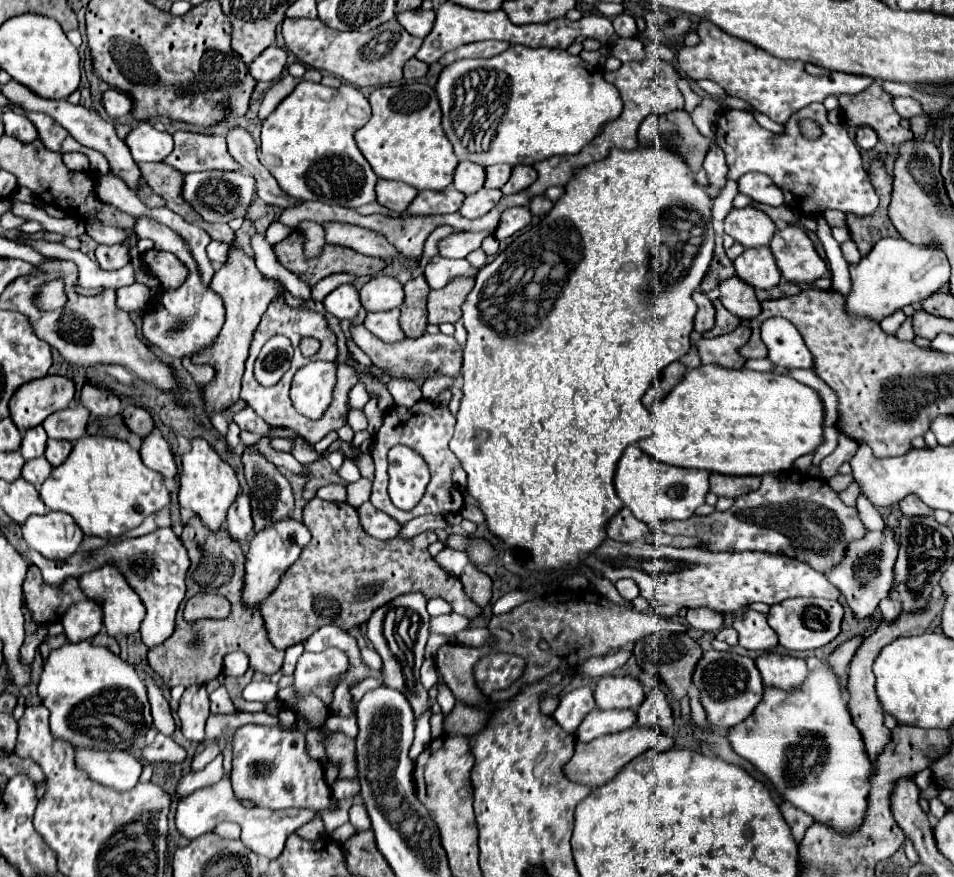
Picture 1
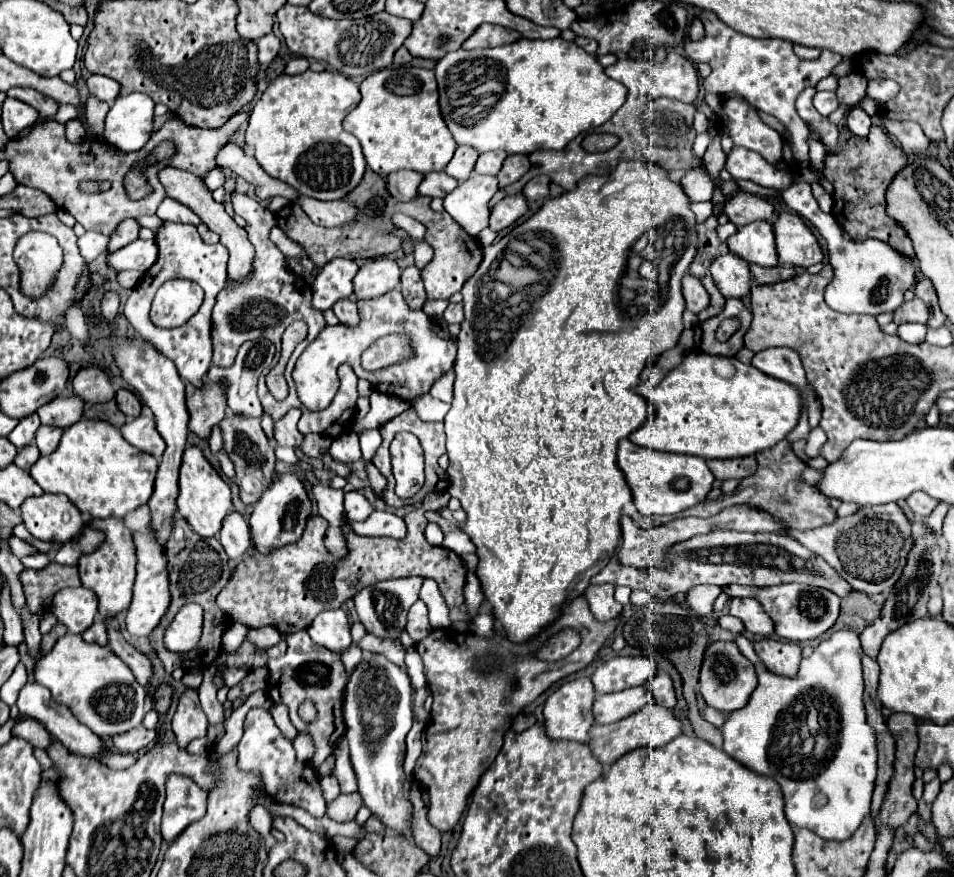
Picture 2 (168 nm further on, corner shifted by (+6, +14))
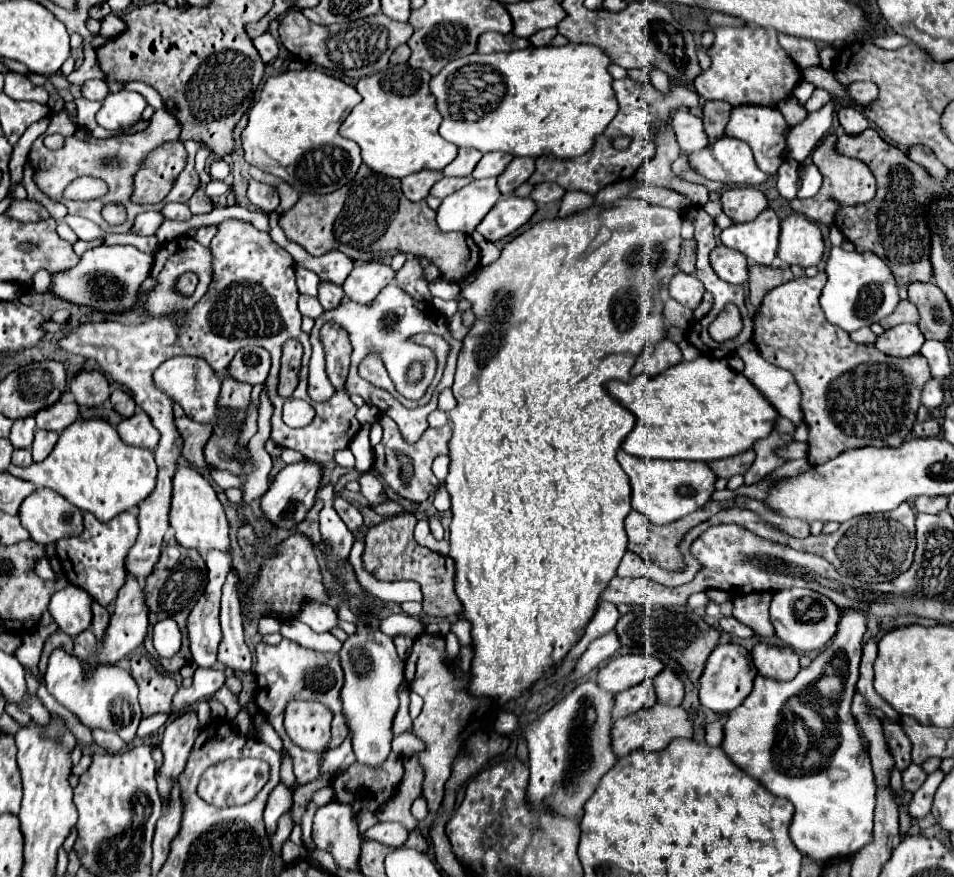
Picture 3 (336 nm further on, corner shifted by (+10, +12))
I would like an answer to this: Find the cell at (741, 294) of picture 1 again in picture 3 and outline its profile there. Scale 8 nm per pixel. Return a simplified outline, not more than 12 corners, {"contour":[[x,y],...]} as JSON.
{"contour":[[723,244],[711,250],[715,274],[747,282],[747,258]]}

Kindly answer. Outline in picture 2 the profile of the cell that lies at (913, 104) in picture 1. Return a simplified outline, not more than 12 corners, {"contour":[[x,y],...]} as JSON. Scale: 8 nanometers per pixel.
{"contour":[[871,80],[867,96],[889,102],[901,86],[895,80]]}

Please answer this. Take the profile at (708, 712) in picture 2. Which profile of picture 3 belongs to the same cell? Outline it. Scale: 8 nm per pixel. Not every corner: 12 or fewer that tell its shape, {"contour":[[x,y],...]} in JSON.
{"contour":[[707,724],[707,744],[721,746],[723,724]]}

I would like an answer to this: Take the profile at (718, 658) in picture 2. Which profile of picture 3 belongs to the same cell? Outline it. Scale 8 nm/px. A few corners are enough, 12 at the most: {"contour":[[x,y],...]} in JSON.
{"contour":[[719,644],[701,674],[699,700],[725,714],[757,670],[739,644]]}

